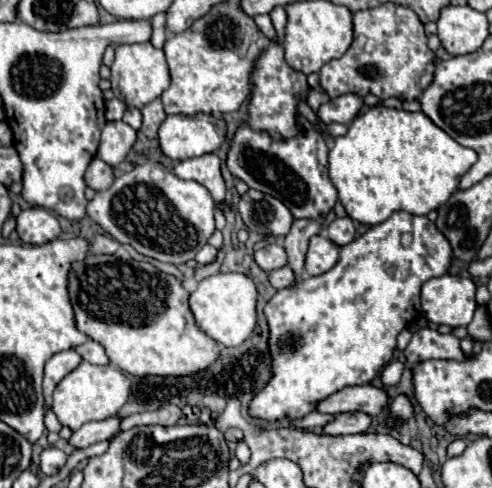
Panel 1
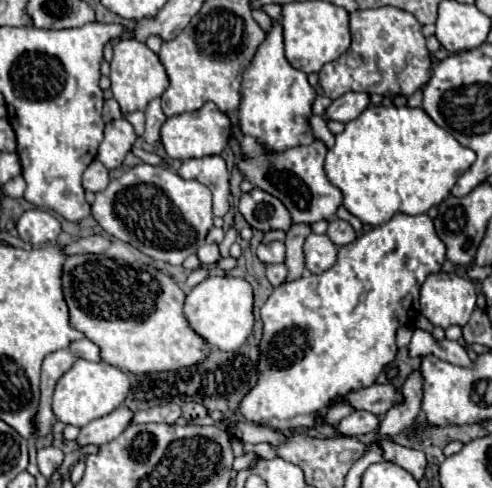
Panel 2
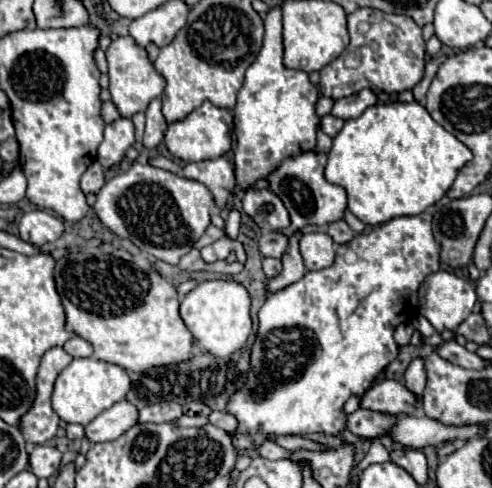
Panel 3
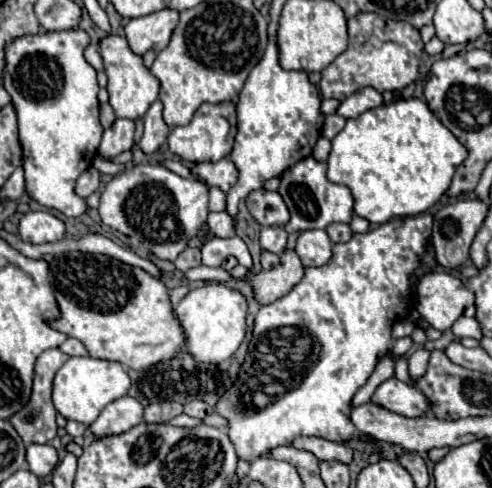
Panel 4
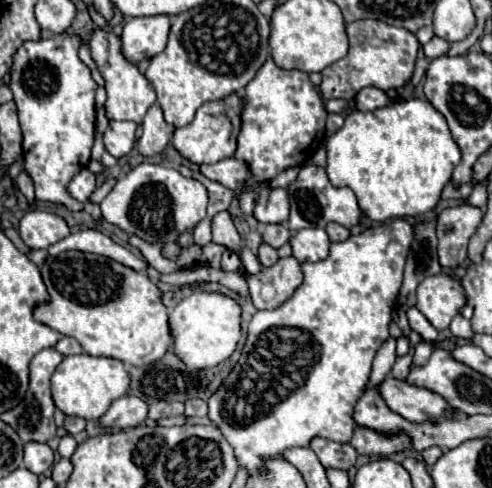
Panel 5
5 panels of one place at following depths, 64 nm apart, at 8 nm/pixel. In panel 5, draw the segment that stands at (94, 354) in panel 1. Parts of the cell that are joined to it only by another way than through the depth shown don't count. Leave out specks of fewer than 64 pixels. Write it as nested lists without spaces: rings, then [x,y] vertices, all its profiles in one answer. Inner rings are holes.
[[[64,336],[56,346],[54,346],[60,354],[80,354],[82,352],[82,348],[80,348],[80,344],[74,340],[74,338],[70,338],[70,336]]]

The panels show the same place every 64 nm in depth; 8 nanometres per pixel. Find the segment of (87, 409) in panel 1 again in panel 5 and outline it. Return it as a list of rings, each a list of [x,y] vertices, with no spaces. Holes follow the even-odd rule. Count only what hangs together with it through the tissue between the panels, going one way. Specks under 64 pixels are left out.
[[[90,354],[64,356],[64,360],[58,364],[58,368],[52,374],[52,398],[54,404],[64,414],[92,420],[106,414],[110,404],[128,392],[128,384],[130,384],[130,376],[124,364],[116,358],[90,356]]]

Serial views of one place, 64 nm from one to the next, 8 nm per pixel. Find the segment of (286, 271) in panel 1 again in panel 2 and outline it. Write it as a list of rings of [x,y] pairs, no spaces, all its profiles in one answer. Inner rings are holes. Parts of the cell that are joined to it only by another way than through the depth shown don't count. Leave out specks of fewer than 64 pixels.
[[[266,264],[266,278],[272,286],[280,286],[286,280],[286,266],[284,264]]]

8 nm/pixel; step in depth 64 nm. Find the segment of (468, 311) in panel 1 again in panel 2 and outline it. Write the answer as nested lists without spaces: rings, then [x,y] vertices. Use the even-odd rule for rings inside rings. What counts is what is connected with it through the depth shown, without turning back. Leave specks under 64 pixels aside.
[[[430,274],[420,288],[420,312],[434,326],[464,326],[476,306],[476,288],[456,274]]]

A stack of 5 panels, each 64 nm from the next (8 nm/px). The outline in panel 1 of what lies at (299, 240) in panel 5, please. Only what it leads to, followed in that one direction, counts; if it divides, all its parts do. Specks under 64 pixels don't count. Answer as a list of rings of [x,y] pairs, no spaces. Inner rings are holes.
[[[312,236],[306,254],[306,272],[310,276],[318,276],[328,272],[338,260],[338,246],[324,236]]]

